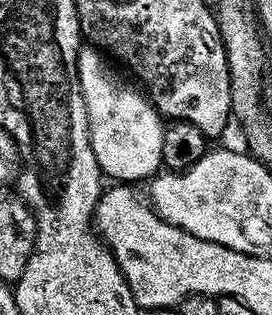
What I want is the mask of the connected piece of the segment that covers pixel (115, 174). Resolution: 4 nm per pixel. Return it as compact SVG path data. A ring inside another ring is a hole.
M91 44L82 45L77 75L88 112L89 139L102 173L115 182L152 177L162 165L163 120L142 91L111 72L108 57Z

